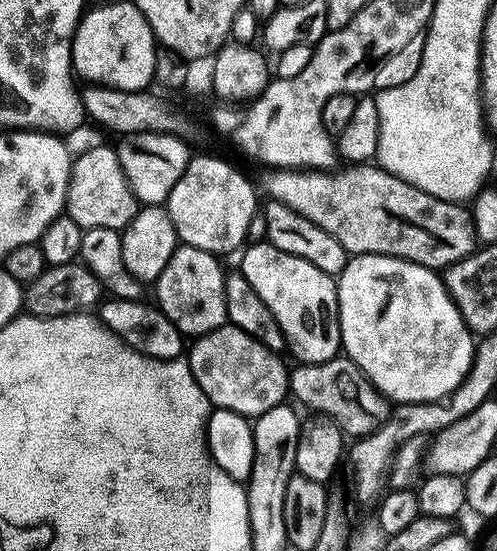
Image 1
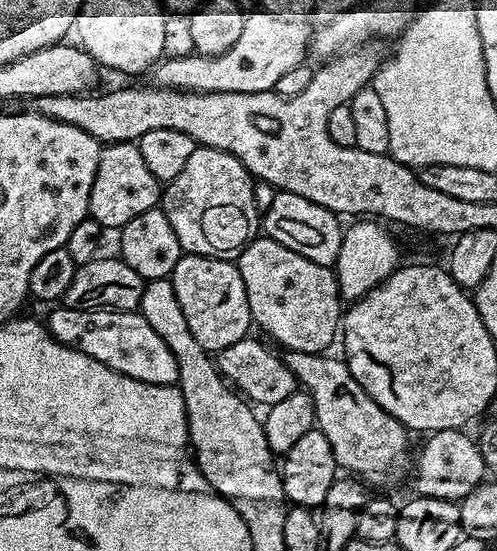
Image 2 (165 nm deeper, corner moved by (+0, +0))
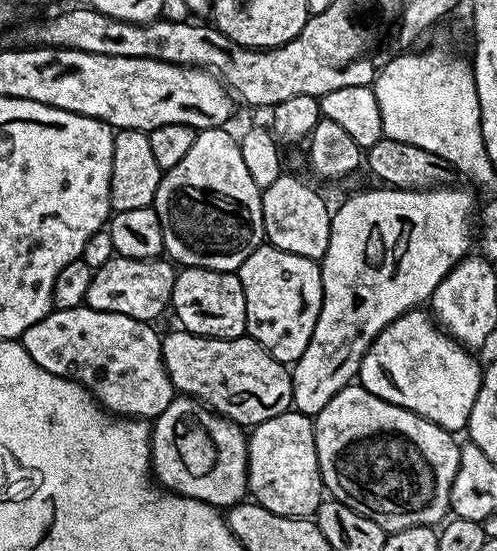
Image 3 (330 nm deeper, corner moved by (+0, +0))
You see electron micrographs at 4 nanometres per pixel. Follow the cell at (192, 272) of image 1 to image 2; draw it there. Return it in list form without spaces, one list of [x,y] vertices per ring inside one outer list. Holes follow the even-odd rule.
[[[184,254],[170,277],[174,294],[178,294],[178,302],[182,305],[182,314],[186,314],[190,334],[194,334],[198,346],[210,354],[219,354],[226,346],[234,346],[234,342],[245,339],[249,335],[248,328],[253,327],[242,274],[230,261],[219,256]]]

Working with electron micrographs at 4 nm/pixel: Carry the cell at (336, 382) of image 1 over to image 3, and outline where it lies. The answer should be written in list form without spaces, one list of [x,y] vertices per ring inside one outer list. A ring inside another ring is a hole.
[[[175,331],[161,339],[160,349],[177,393],[199,400],[213,412],[241,426],[261,424],[266,418],[274,418],[293,407],[289,365],[278,362],[251,336],[219,340]]]

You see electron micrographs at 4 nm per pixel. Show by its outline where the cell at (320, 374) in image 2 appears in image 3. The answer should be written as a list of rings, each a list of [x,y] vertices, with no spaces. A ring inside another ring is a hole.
[[[356,382],[334,394],[324,409],[316,413],[314,423],[318,466],[325,489],[335,499],[379,518],[388,534],[401,532],[410,526],[436,526],[449,515],[452,507],[450,490],[454,486],[454,474],[458,474],[460,461],[460,444],[453,433],[410,410],[370,394]]]

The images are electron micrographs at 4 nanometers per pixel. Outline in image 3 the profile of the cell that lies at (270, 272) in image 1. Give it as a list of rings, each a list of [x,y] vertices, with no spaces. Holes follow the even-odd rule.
[[[263,243],[238,270],[242,294],[246,294],[246,332],[278,362],[295,364],[314,334],[314,322],[322,310],[322,274],[319,263],[298,254],[286,254]]]

